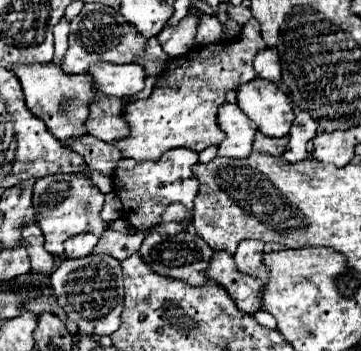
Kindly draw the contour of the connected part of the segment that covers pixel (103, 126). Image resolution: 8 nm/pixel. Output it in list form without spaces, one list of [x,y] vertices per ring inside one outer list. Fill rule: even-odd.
[[[96,97],[90,103],[90,117],[88,117],[88,133],[106,141],[116,143],[130,133],[128,123],[124,121],[124,101],[118,97]]]

